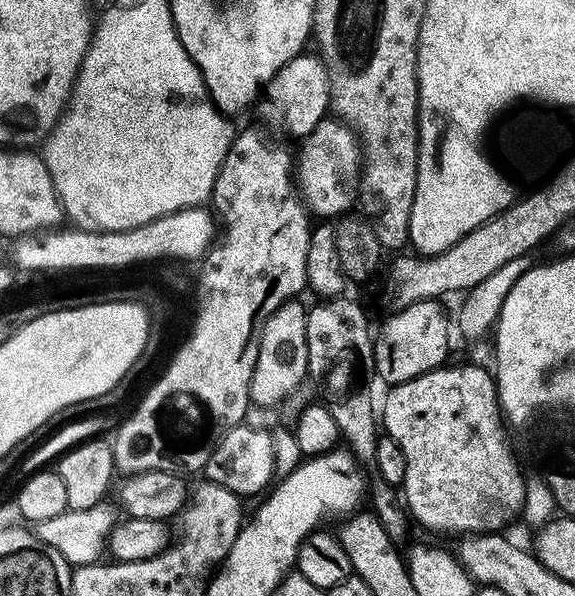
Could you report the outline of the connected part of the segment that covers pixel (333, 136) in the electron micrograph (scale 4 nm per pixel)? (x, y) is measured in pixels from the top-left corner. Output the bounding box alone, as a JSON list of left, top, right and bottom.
[295,119,363,219]

